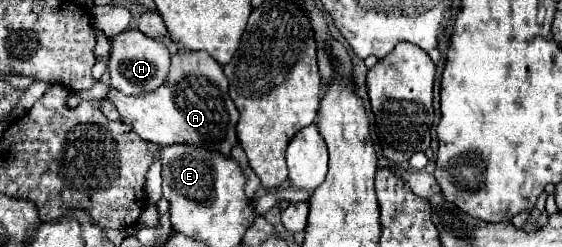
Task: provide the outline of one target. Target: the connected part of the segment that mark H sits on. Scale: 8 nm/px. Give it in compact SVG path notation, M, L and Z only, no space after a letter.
M140 30L122 32L112 38L112 50L110 50L110 80L116 90L128 96L148 94L154 92L166 82L170 70L170 50L164 42L144 36Z

